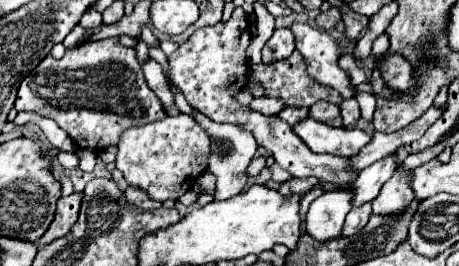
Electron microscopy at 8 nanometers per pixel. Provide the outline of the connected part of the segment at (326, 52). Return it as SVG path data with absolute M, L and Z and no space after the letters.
M294 24L290 30L296 38L296 50L302 52L308 64L308 74L320 84L338 90L344 100L354 98L356 88L352 86L350 76L338 64L340 56L344 54L340 42L308 24Z

